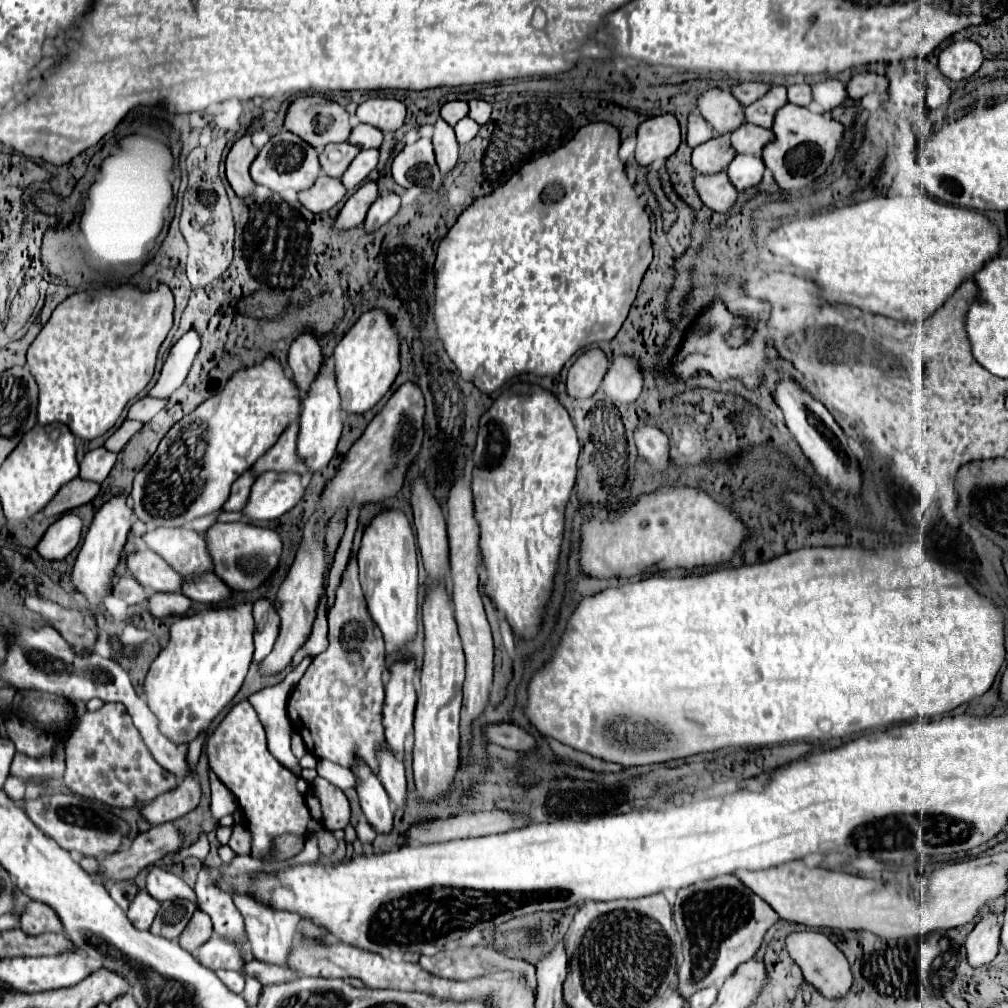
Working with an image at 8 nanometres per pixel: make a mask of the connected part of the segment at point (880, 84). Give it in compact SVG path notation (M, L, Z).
M859 72L847 82L847 92L853 100L859 100L869 92L887 92L887 80L875 72Z

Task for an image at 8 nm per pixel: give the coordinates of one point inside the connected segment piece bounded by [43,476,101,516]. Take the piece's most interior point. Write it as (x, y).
(77, 492)

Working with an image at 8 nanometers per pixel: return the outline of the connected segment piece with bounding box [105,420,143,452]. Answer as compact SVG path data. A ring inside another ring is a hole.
M125 420L125 422L109 436L109 440L105 442L105 448L111 450L111 452L119 452L119 450L129 442L129 438L131 438L137 430L141 430L141 426L143 426L143 422L139 422L139 420Z

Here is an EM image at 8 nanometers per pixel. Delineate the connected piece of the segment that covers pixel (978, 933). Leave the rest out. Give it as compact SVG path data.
M985 912L981 920L975 924L975 928L969 932L965 950L967 960L971 966L983 966L989 964L999 950L999 918L993 912Z

